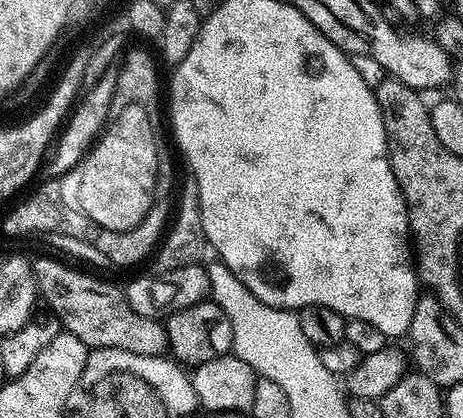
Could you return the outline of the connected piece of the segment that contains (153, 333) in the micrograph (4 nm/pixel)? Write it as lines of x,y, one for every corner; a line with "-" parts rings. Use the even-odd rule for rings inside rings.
44,256
41,260
38,258
32,260
32,269
34,270
34,278
36,279
36,291
38,293
39,299
44,300
48,303
47,311
60,319
60,327
63,331
74,334
74,338
82,338
82,342
90,350
93,348
117,348
118,350
126,350
130,354
135,356
163,356
168,352
168,335
164,329
163,323
161,321
155,320
154,318
146,318
146,314
138,314
138,310
134,310
130,306
128,297
126,295
125,289
123,287
115,288
108,280
99,280
96,276
91,276
88,272
79,272
76,268
67,268
60,260
51,260
50,257

